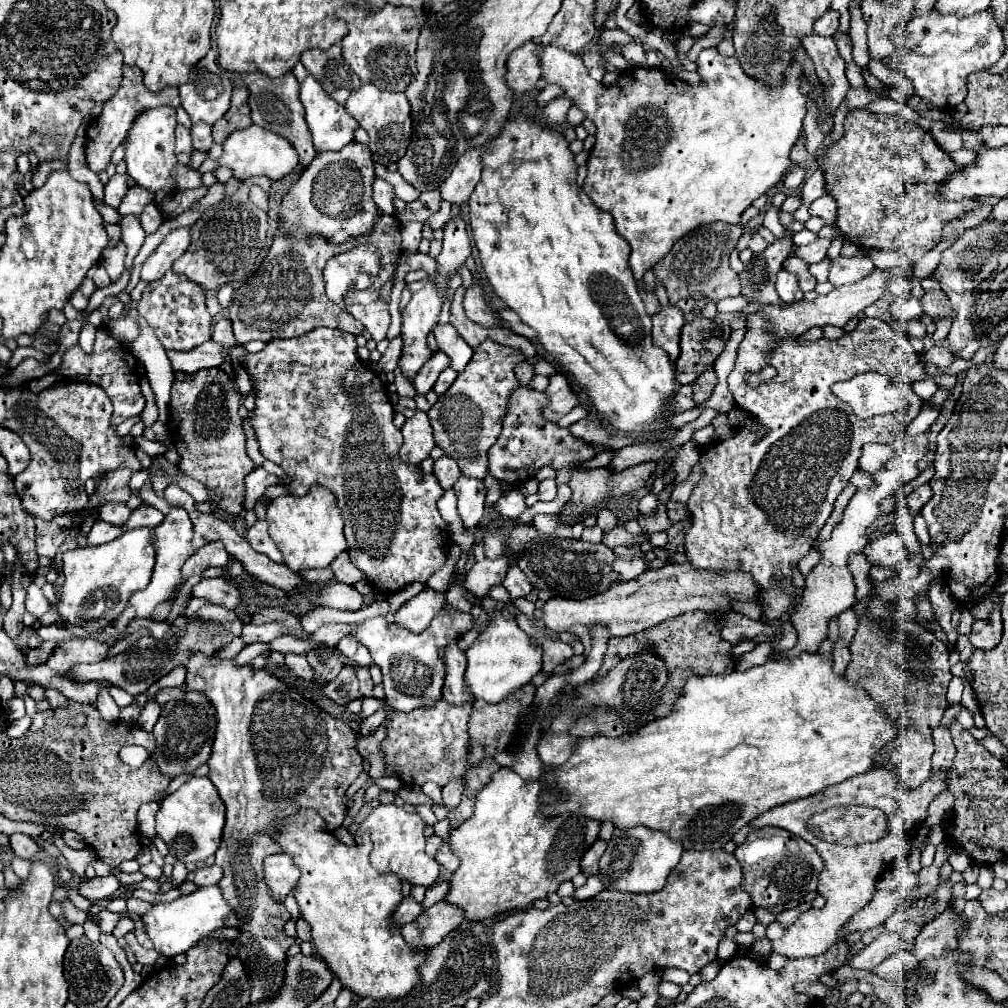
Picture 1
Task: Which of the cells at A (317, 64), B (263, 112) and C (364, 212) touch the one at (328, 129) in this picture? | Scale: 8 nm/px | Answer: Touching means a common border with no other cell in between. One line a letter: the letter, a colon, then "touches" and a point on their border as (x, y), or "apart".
A: touches (325, 90)
B: touches (306, 119)
C: touches (336, 150)

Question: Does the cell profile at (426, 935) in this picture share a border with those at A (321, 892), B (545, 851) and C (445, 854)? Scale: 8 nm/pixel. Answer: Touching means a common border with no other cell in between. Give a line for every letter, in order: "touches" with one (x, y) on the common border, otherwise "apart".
A: touches (408, 945)
B: touches (455, 906)
C: apart

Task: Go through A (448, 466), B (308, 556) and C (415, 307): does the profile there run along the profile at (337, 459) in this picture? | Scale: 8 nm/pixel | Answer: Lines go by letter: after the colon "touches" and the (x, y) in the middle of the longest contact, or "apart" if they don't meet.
A: touches (438, 482)
B: touches (335, 501)
C: apart

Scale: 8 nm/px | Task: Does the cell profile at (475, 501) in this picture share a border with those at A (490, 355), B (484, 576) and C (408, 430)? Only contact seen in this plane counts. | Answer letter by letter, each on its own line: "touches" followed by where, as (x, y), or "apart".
A: touches (471, 477)
B: apart
C: apart

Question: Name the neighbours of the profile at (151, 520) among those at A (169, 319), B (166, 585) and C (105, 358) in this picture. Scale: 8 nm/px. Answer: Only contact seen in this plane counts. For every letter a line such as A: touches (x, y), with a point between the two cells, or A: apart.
A: apart
B: touches (158, 523)
C: apart

